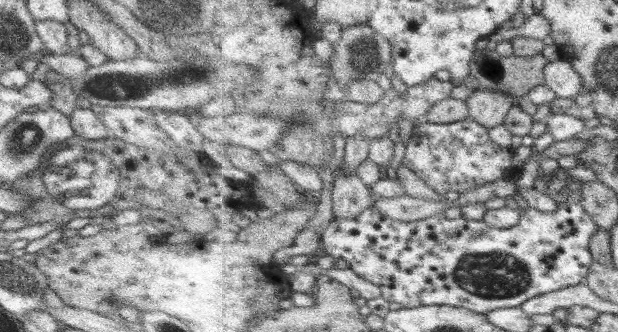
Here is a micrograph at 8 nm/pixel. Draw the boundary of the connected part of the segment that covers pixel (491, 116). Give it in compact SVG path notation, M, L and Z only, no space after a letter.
M478 89L466 101L469 106L469 116L489 129L505 123L516 99L499 91Z

